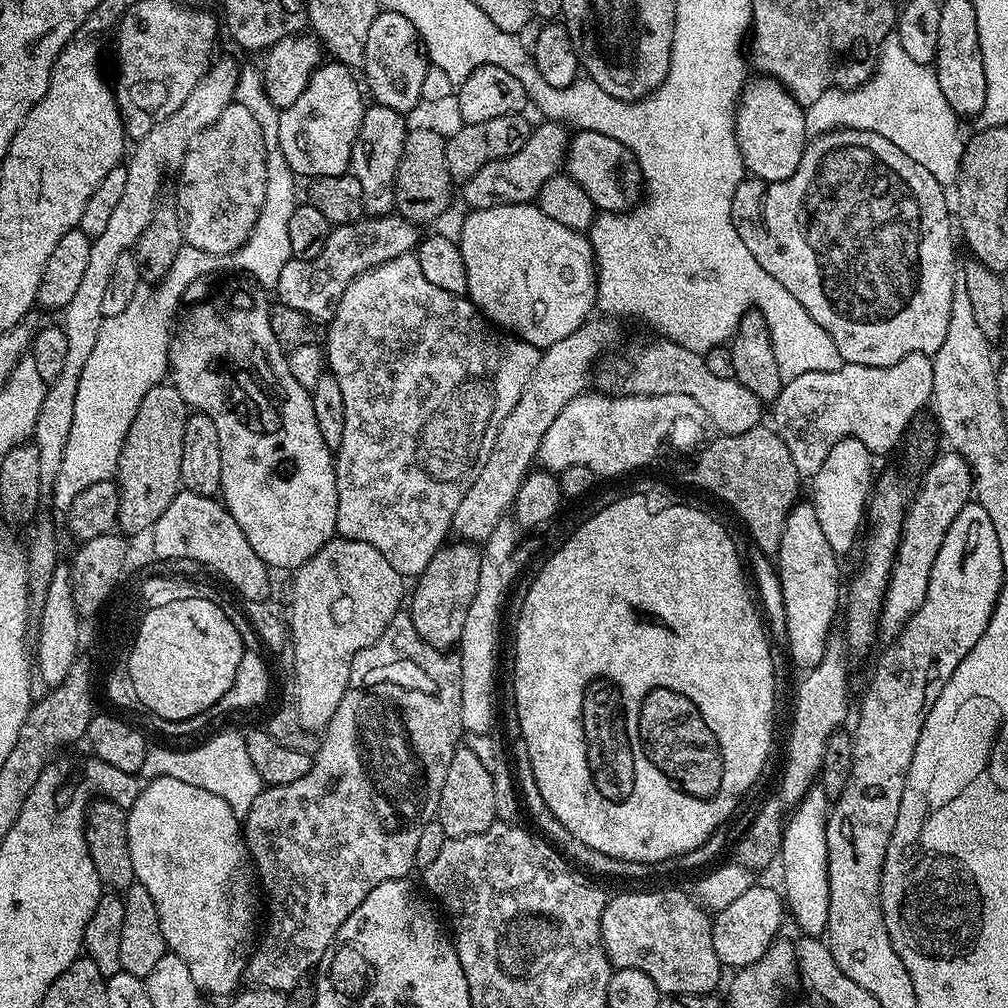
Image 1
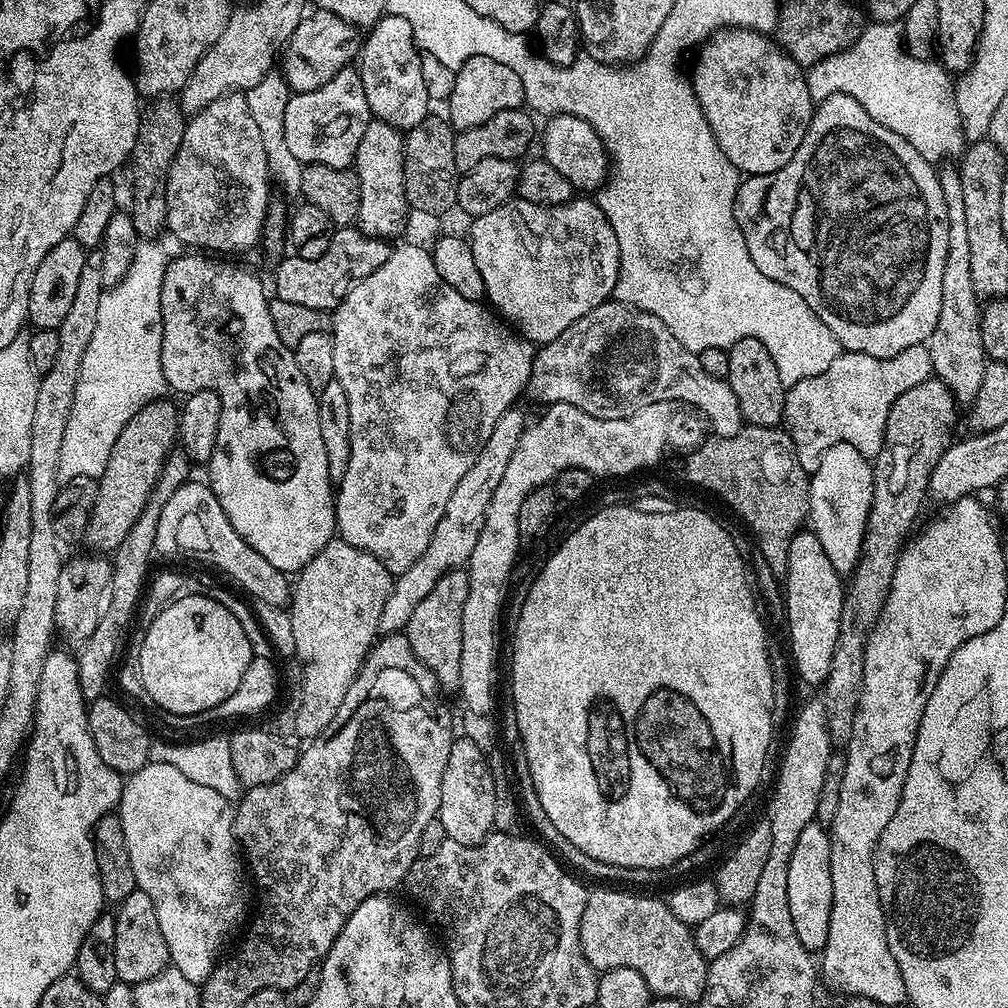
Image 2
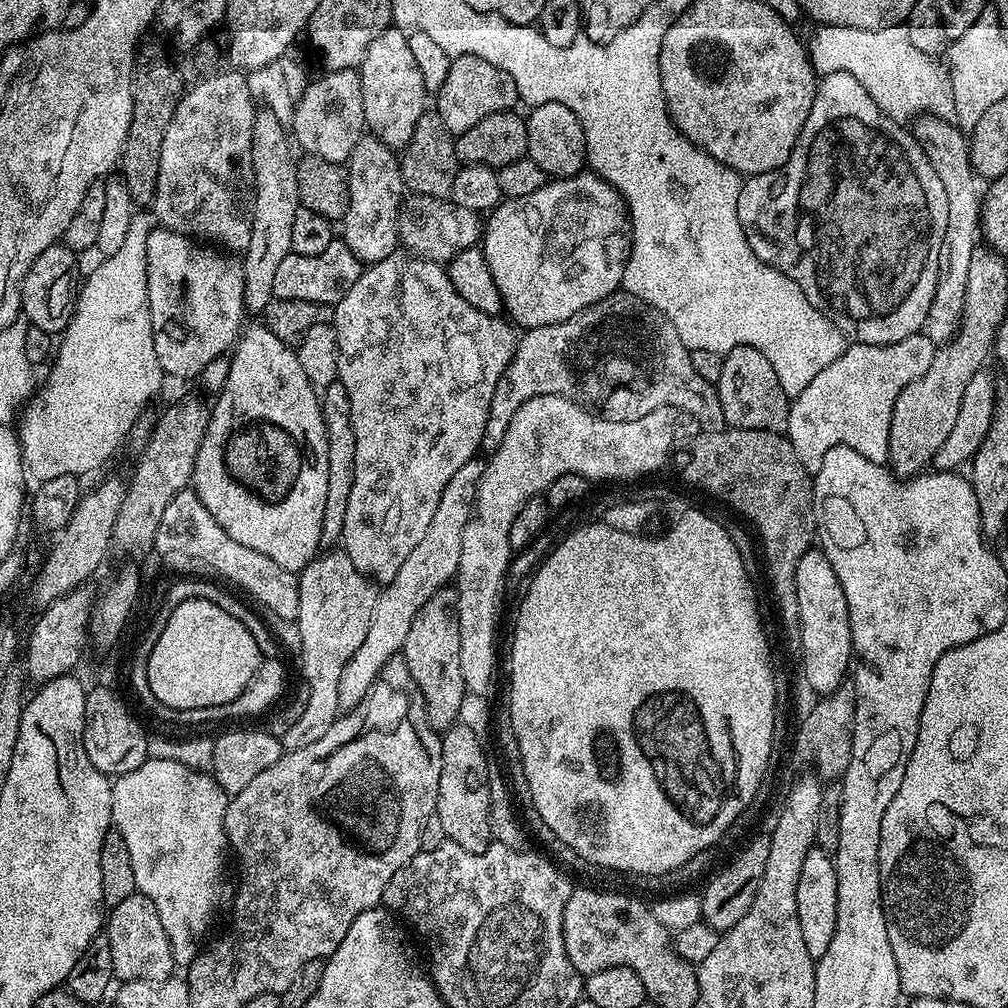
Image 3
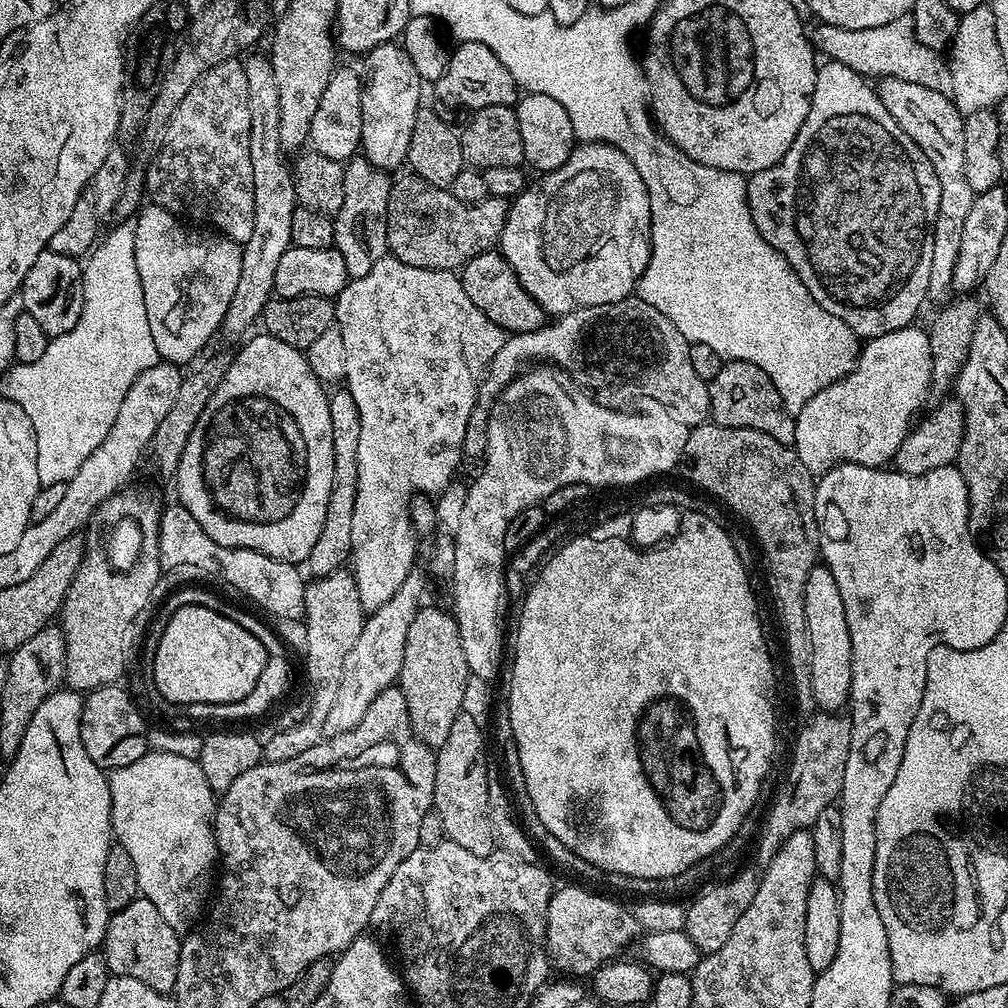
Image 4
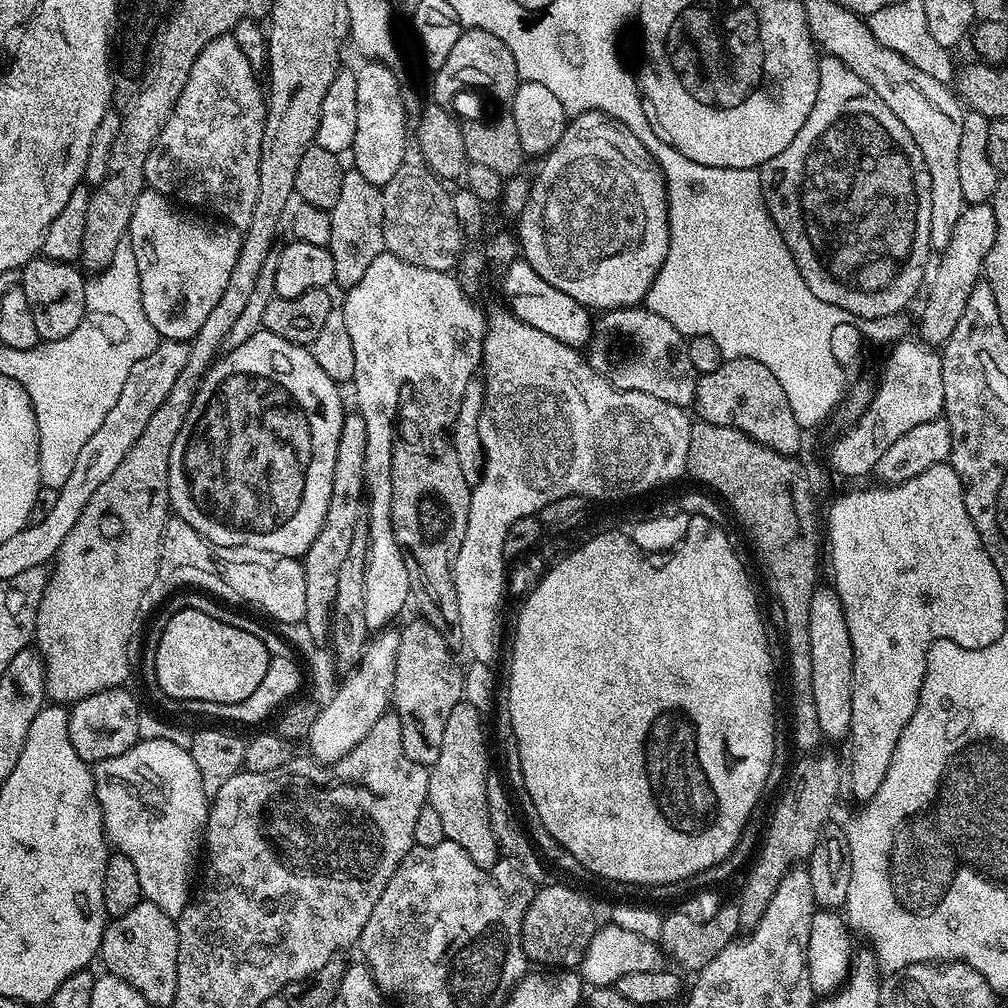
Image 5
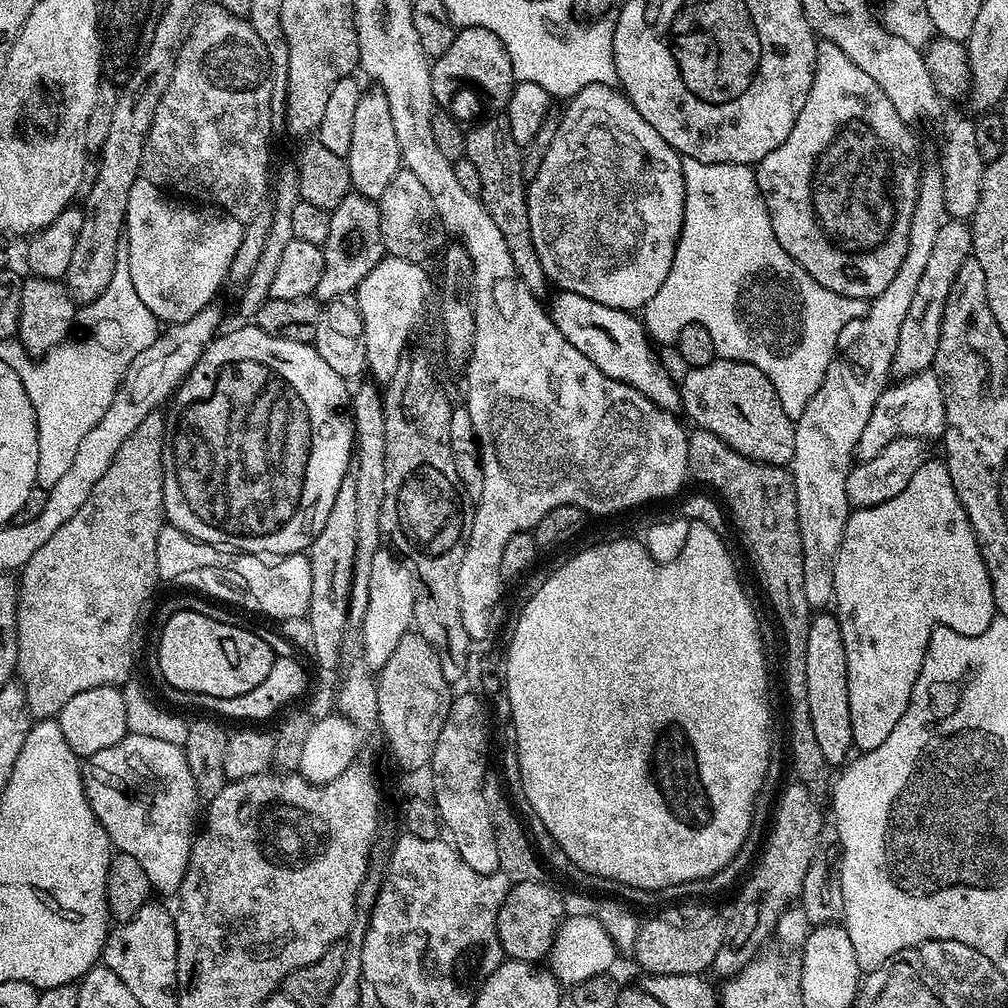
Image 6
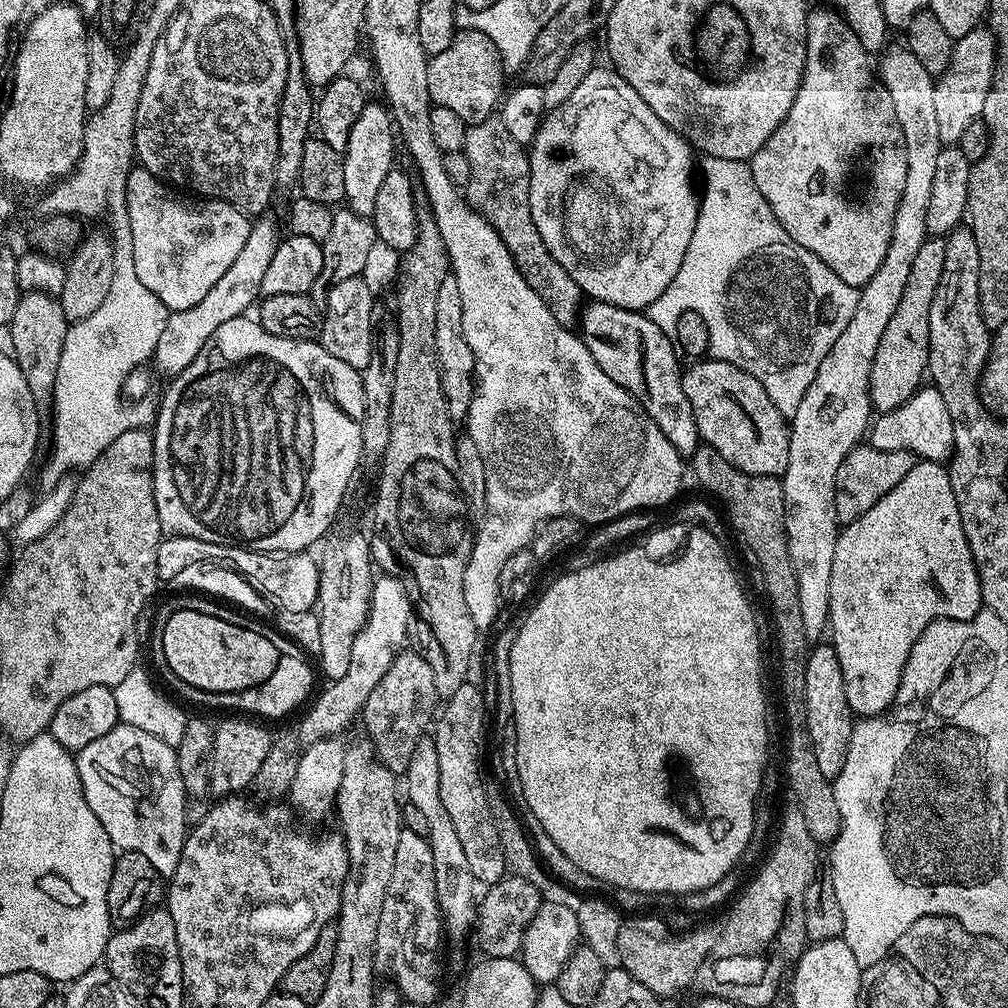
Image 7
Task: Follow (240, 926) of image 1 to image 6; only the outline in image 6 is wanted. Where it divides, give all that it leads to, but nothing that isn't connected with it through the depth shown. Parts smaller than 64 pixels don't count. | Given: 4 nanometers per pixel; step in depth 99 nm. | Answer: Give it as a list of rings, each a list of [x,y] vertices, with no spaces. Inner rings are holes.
[[[129,734],[122,738],[122,742],[87,757],[83,761],[82,771],[88,804],[106,830],[113,849],[130,854],[130,858],[137,860],[142,870],[146,870],[146,878],[150,878],[157,893],[179,893],[190,862],[192,841],[198,832],[196,811],[202,808],[202,797],[196,788],[194,774],[190,774],[190,762],[186,762],[183,747],[170,745],[161,739],[143,737],[142,734]]]

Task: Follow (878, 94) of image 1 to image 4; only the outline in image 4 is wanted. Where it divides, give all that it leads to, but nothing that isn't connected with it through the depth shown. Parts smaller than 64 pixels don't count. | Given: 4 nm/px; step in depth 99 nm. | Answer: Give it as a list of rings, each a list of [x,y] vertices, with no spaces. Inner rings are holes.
[[[911,13],[903,15],[899,18],[894,18],[891,22],[886,22],[886,25],[880,27],[871,27],[867,30],[846,30],[842,27],[834,27],[829,24],[820,24],[816,26],[816,30],[812,30],[810,34],[810,38],[813,42],[817,51],[820,51],[827,59],[836,60],[838,62],[842,62],[843,65],[850,66],[851,69],[855,70],[860,75],[863,75],[868,78],[873,78],[872,76],[876,76],[875,78],[883,78],[886,76],[896,77],[902,81],[908,82],[916,82],[919,85],[926,86],[927,89],[938,90],[939,93],[944,95],[951,95],[953,90],[953,79],[950,75],[949,66],[947,63],[947,59],[939,52],[934,51],[933,48],[928,46],[923,46],[920,42],[918,42],[917,32],[914,30],[914,22]]]

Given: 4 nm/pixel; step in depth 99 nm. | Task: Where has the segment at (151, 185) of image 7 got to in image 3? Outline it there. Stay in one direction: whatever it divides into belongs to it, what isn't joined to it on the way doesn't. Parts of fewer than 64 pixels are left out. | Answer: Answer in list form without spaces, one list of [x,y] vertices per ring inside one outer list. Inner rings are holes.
[[[157,226],[146,240],[146,284],[150,298],[154,354],[158,354],[160,368],[165,374],[169,377],[196,378],[214,358],[231,353],[232,340],[239,336],[240,326],[246,317],[243,266],[235,255],[225,254],[215,247],[193,240],[191,236]]]

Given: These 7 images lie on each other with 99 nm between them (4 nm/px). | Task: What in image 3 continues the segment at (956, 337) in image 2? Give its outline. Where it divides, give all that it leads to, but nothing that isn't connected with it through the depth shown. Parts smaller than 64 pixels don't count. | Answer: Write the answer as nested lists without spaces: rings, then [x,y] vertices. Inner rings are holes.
[[[921,115],[915,121],[914,135],[922,146],[934,174],[946,186],[946,235],[942,238],[942,251],[938,254],[938,282],[934,286],[934,299],[930,301],[930,314],[926,314],[922,332],[939,345],[947,344],[960,325],[962,306],[966,302],[966,282],[970,271],[970,254],[981,243],[980,202],[982,180],[972,169],[970,140],[951,119]]]

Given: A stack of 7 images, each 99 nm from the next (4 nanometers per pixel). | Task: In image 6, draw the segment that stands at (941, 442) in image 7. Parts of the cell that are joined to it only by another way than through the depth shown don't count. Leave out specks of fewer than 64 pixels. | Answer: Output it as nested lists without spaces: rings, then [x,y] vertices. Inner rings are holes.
[[[935,371],[919,372],[897,379],[878,398],[874,414],[870,414],[870,422],[866,422],[862,438],[858,438],[855,459],[862,461],[878,458],[878,454],[882,454],[882,450],[886,450],[886,446],[890,446],[890,442],[899,436],[917,436],[925,442],[939,441],[944,435],[945,422],[944,395]]]

